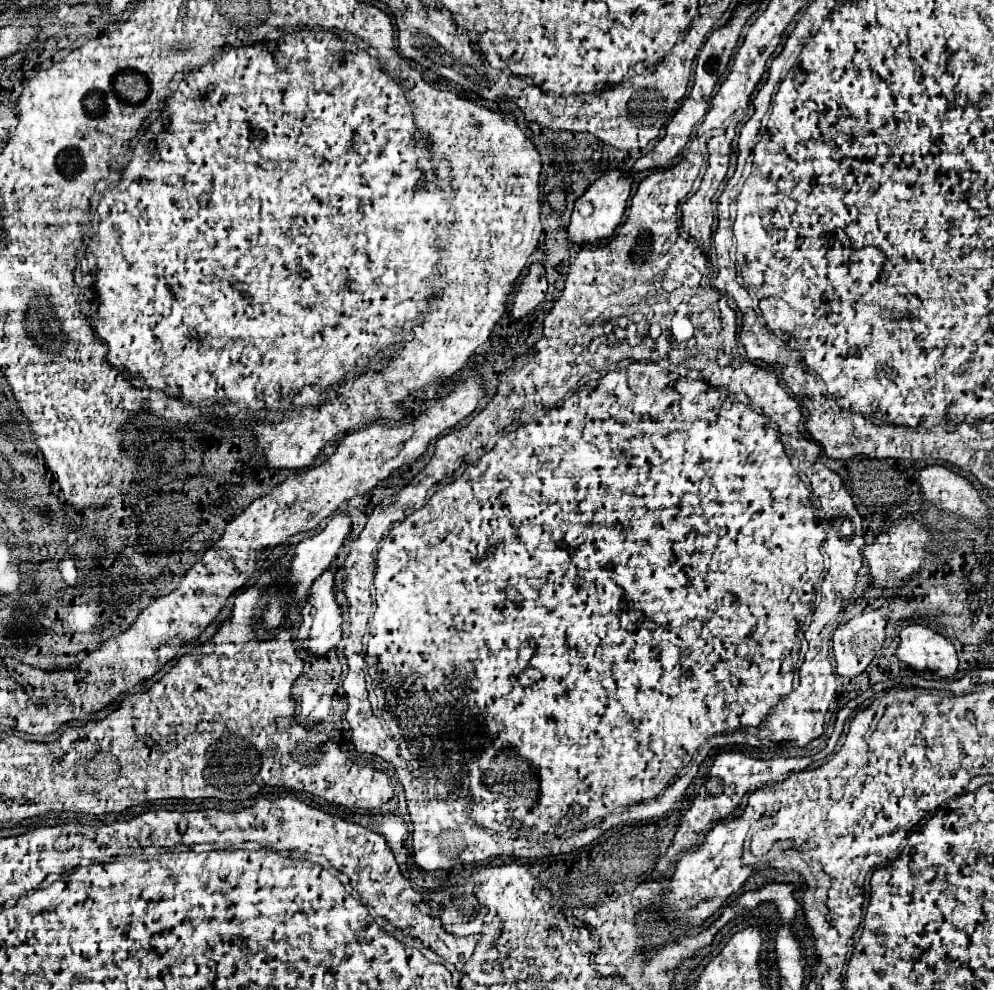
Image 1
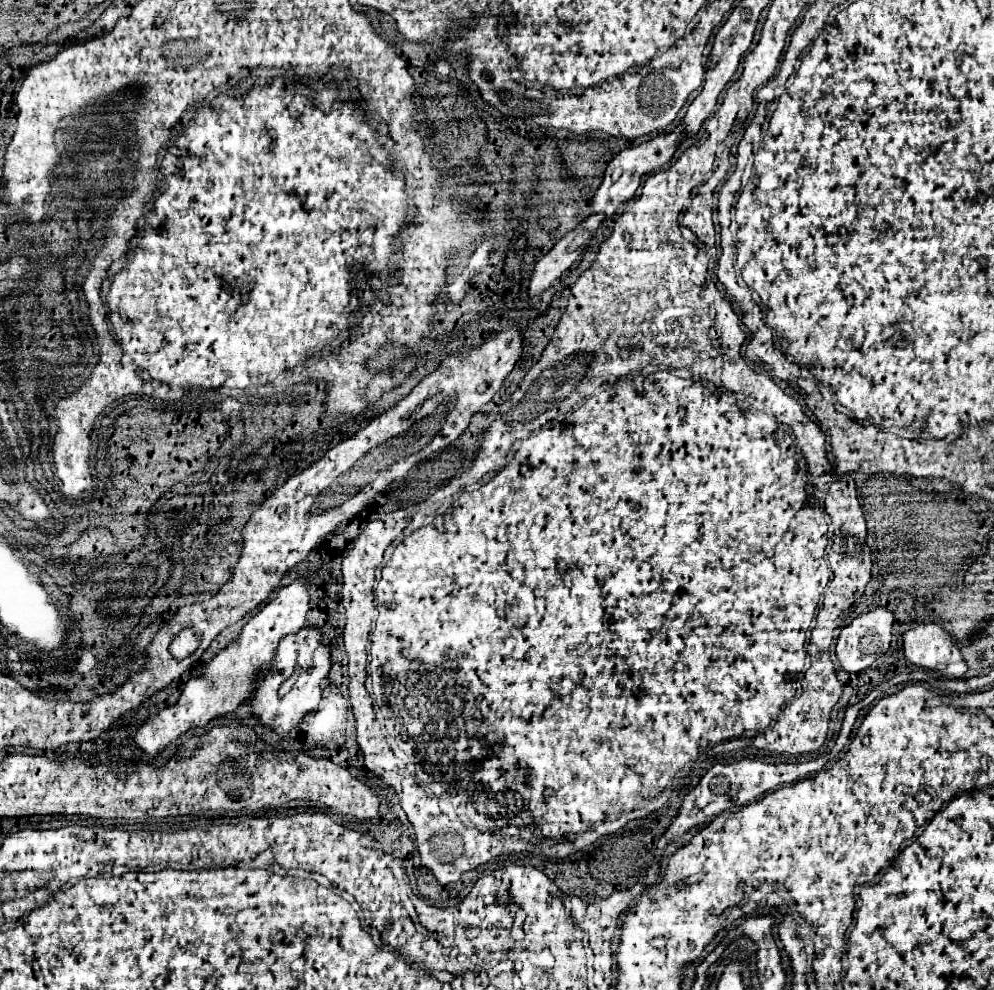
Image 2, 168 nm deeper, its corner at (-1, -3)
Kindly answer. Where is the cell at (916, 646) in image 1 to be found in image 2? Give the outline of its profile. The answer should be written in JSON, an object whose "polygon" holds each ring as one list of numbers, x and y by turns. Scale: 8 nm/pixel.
{"polygon":[[919,624,903,634,905,658,915,666,937,670,947,678,961,678,967,672,967,664,951,640,947,630,939,624]]}

